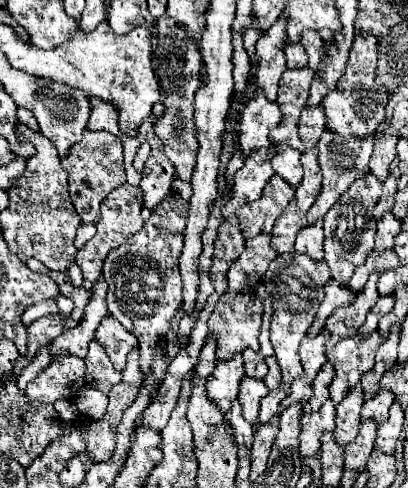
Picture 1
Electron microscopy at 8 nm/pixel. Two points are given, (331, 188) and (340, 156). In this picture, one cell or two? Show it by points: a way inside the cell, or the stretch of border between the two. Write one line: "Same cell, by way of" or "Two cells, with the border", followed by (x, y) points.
Same cell, by way of (337, 172)

